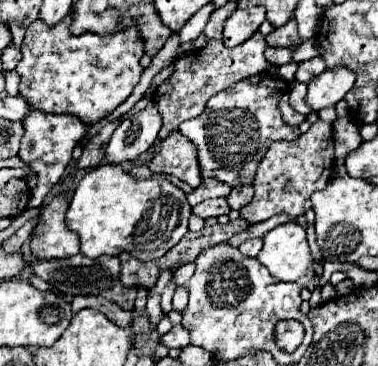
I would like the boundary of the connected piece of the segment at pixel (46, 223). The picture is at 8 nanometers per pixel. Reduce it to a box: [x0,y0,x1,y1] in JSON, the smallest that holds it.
[31,195,79,259]

